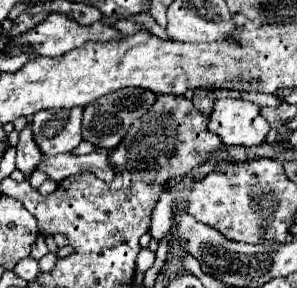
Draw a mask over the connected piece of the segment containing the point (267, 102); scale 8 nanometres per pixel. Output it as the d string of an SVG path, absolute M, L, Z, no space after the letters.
M241 94L241 98L251 100L251 102L259 104L259 106L277 106L277 102L281 102L273 94Z

